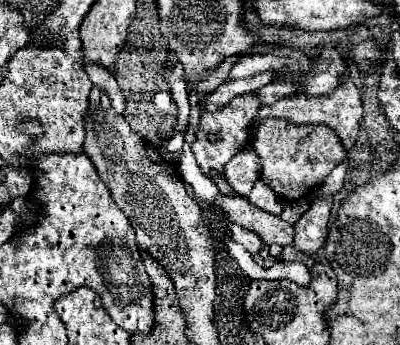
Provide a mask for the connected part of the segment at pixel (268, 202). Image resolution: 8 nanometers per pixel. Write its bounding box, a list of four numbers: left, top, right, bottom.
[248,180,284,216]

